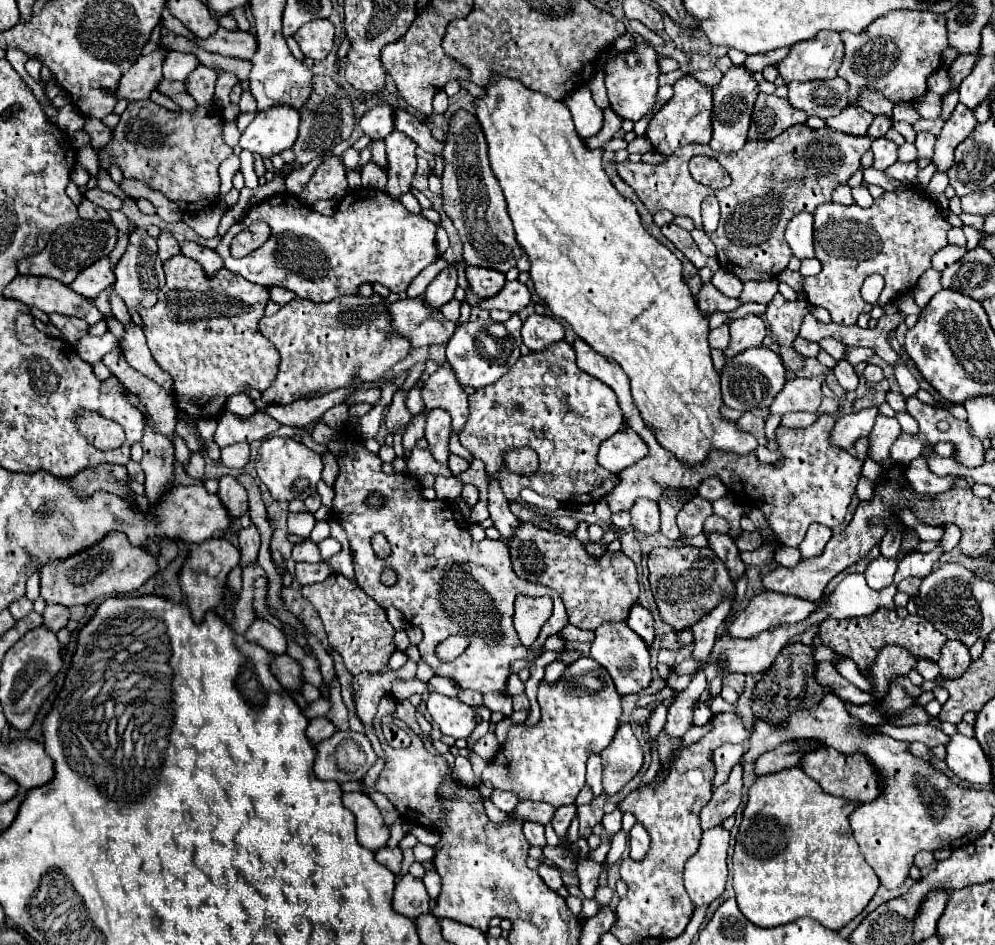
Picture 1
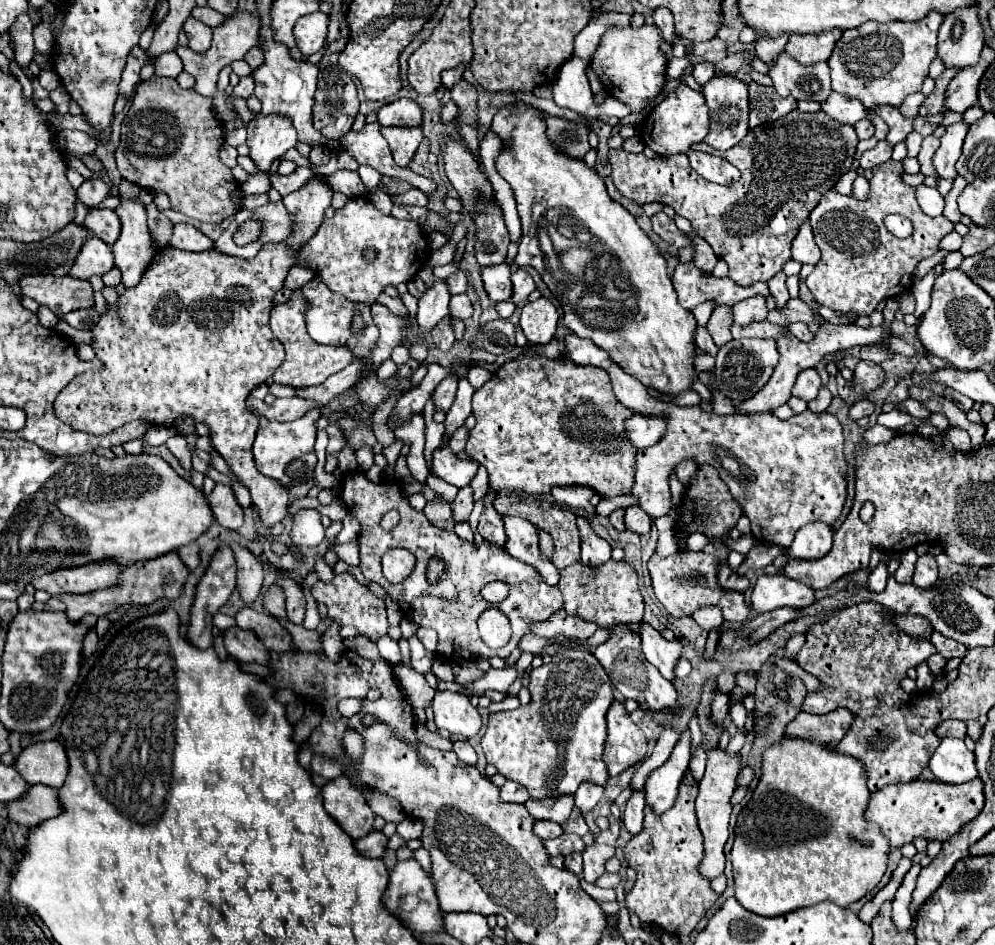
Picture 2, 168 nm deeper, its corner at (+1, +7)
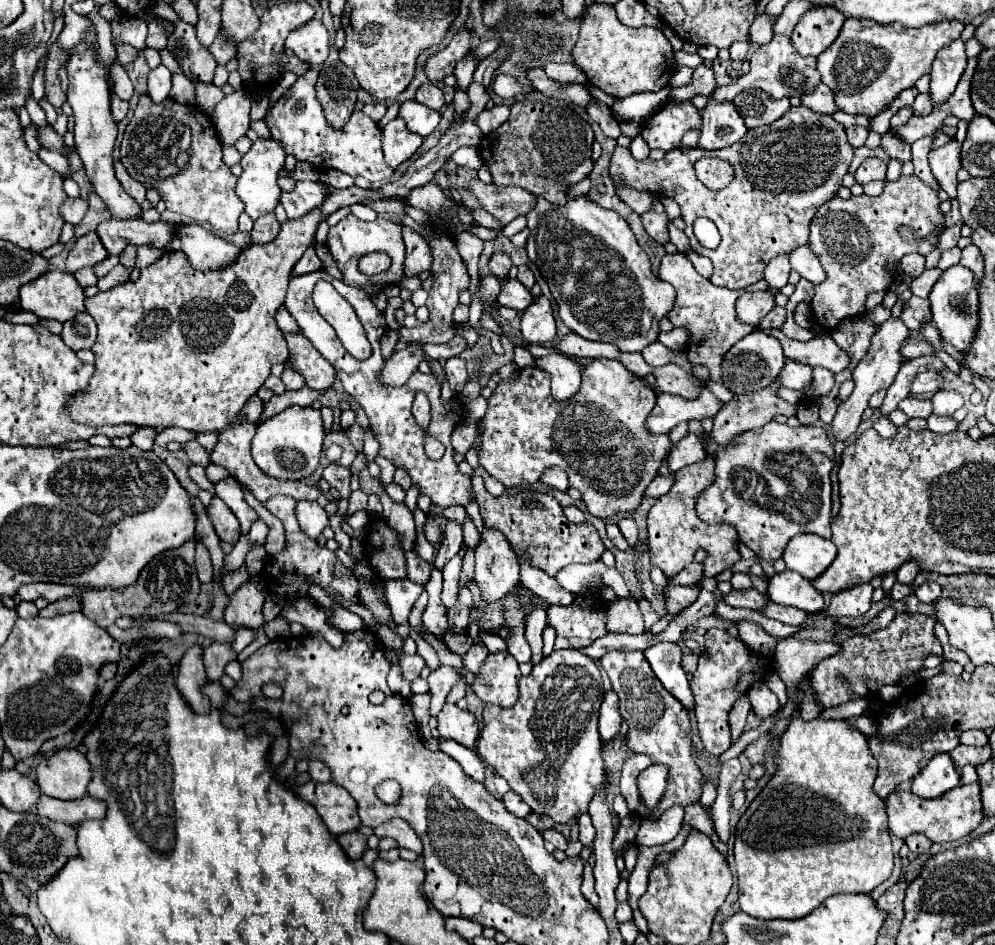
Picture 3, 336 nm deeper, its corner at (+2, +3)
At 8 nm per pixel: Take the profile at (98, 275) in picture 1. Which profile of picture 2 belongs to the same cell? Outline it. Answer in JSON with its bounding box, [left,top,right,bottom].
[69,236,115,280]

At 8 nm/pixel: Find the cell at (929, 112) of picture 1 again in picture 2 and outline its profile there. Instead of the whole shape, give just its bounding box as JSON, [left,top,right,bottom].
[901,92,925,118]

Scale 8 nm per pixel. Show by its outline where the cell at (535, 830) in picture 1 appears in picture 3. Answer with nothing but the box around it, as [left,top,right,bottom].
[542,828,568,850]

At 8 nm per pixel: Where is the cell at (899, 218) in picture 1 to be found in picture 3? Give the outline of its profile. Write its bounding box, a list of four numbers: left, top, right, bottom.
[808,176,944,332]

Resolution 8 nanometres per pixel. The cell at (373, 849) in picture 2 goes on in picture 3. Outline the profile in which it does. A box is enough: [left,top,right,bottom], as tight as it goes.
[336,832,366,860]

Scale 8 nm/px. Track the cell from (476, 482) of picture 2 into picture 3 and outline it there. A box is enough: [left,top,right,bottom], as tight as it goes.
[462,518,480,550]

